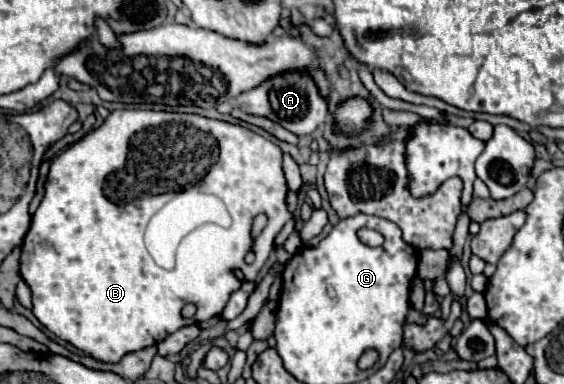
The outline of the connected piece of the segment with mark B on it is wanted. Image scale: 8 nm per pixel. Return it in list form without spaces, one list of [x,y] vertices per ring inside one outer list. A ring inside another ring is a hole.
[[[140,109],[112,111],[98,129],[52,161],[44,199],[32,215],[20,255],[20,275],[24,281],[28,275],[28,285],[32,289],[32,313],[48,331],[74,345],[78,351],[104,363],[118,363],[126,353],[156,345],[180,327],[220,315],[228,297],[240,289],[242,281],[256,279],[274,249],[274,237],[292,217],[286,211],[286,195],[288,185],[282,173],[280,147],[242,125],[186,113]],[[216,163],[218,171],[222,171],[218,173],[218,181],[226,185],[220,185],[218,191],[206,193],[222,197],[226,209],[230,209],[230,229],[214,229],[214,233],[206,233],[206,237],[202,237],[202,245],[198,245],[198,241],[192,245],[190,241],[190,245],[186,245],[186,253],[182,253],[182,261],[178,261],[174,269],[158,269],[158,265],[150,261],[146,245],[142,245],[142,229],[146,229],[146,221],[150,221],[154,211],[158,211],[158,199],[152,197],[186,185],[198,185],[212,167],[216,167]],[[260,213],[268,217],[268,225],[256,239],[252,239],[252,221]],[[252,249],[256,257],[250,265],[244,257]],[[234,269],[240,269],[244,279],[238,279],[232,273]],[[186,303],[194,303],[198,307],[196,315],[190,319],[182,319],[182,307]]]

